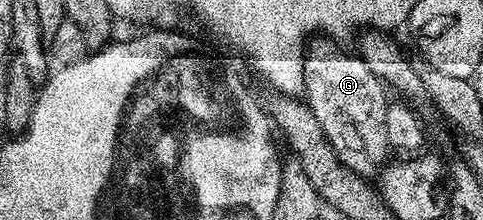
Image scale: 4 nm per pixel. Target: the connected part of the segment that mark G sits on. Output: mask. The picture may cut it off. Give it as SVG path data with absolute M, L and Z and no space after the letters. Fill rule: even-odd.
M333 40L317 41L320 41L317 45L310 43L305 46L304 60L300 65L300 75L305 84L316 79L316 103L311 104L316 123L320 123L332 151L336 151L344 167L356 171L359 177L373 178L387 164L386 153L391 152L388 131L384 128L387 86L368 71L361 57L337 49Z

